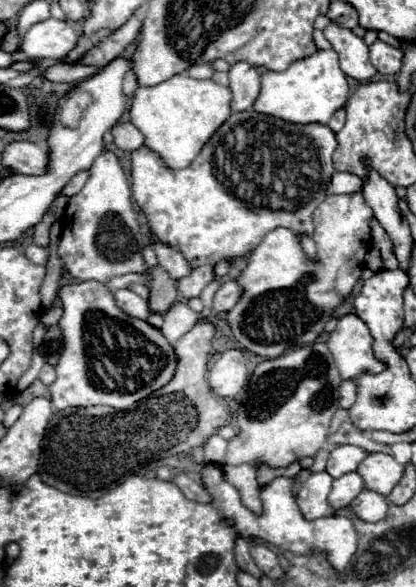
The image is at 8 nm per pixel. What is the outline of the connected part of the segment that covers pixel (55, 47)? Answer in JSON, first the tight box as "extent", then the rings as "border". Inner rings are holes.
{"extent":[22,18,78,62],"border":[[[48,18],[36,22],[26,32],[22,42],[22,52],[34,62],[40,58],[60,60],[68,50],[72,50],[72,46],[76,46],[76,40],[78,32],[66,20]]]}

